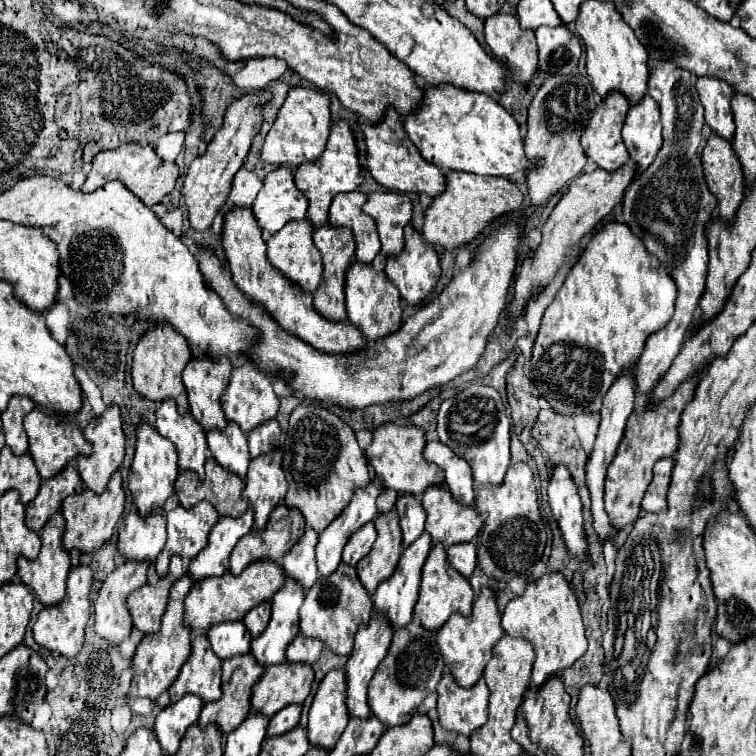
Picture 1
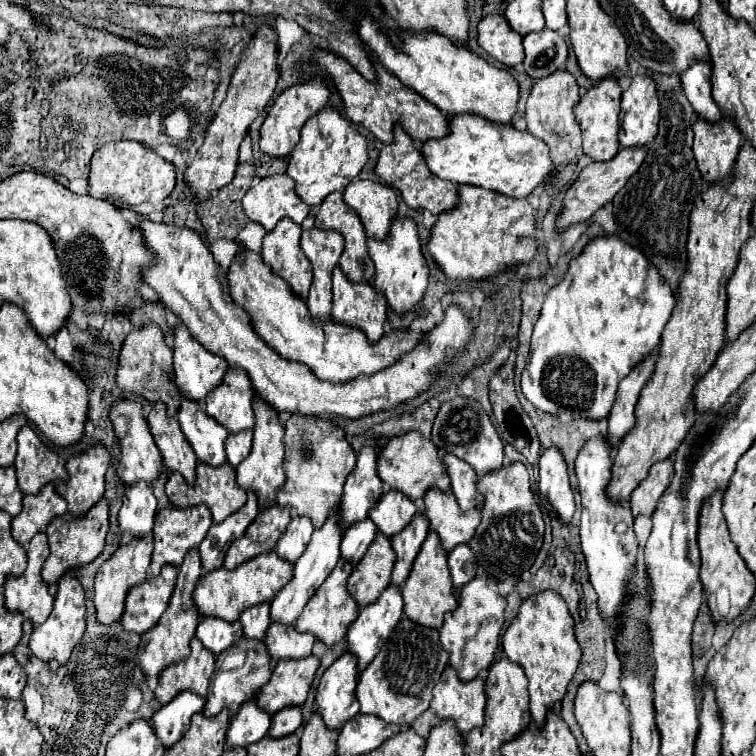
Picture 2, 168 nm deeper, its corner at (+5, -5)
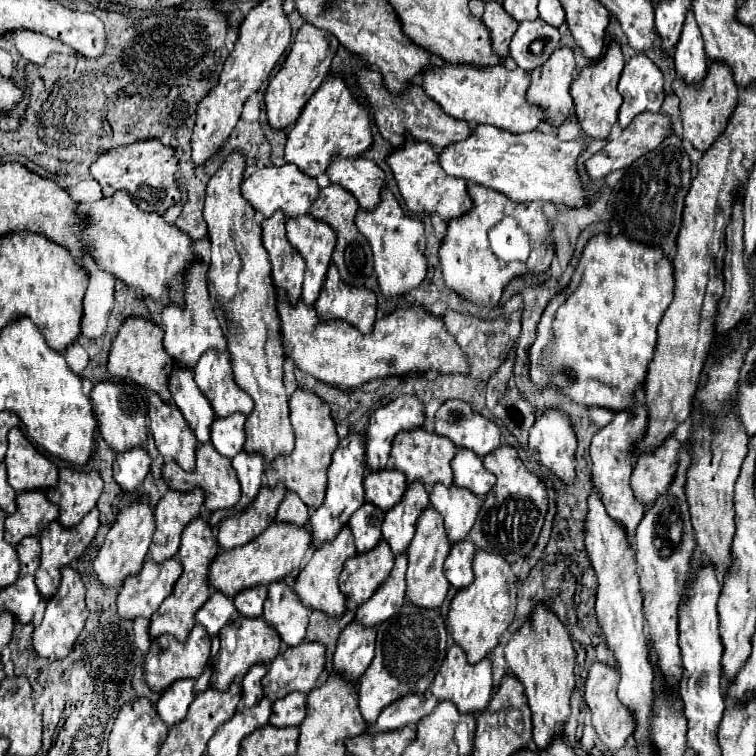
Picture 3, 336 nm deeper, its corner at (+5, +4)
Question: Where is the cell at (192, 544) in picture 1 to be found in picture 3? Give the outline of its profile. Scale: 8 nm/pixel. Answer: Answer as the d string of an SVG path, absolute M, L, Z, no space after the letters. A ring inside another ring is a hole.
M167 491L155 507L157 529L153 533L153 543L149 555L153 561L161 563L177 555L179 539L185 525L199 517L203 509L203 491Z

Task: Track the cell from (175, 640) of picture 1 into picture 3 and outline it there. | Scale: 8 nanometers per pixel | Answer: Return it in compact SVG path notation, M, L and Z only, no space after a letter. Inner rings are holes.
M197 517L191 523L187 523L187 527L183 529L181 547L179 547L179 561L183 565L183 575L175 583L173 595L167 597L167 601L153 613L153 617L151 617L151 637L161 635L161 633L171 633L179 641L189 637L189 631L195 625L195 613L211 597L209 583L207 583L207 569L209 569L211 561L215 559L217 551L219 551L219 545L217 545L217 539L213 537L213 529L207 523L207 519Z

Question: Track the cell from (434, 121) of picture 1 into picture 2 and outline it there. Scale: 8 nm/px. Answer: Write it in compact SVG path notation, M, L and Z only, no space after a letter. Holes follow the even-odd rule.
M475 114L449 118L447 136L423 142L419 150L429 170L441 180L489 188L511 198L525 198L541 182L551 180L553 172L549 146L543 140L529 132L519 132L509 124L495 124Z

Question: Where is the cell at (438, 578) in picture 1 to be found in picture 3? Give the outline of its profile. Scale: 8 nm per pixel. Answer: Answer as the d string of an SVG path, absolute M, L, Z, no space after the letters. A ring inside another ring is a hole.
M427 507L423 515L419 517L419 527L415 527L415 539L411 539L411 547L407 547L407 557L409 557L409 567L407 567L407 601L415 603L417 607L427 607L427 609L437 609L447 591L449 583L443 575L443 561L449 555L451 543L443 531L443 519L435 507Z

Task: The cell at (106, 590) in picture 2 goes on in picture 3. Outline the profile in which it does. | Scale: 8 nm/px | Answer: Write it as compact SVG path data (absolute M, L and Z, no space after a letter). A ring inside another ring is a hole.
M141 495L137 503L125 507L119 511L113 527L109 529L109 533L105 535L105 543L103 547L99 549L95 561L93 561L93 567L95 567L95 573L99 577L99 581L105 585L105 587L121 587L123 579L127 575L133 575L137 571L141 571L141 565L143 565L143 559L149 551L149 545L151 545L151 535L155 531L155 519L153 519L153 509L149 505L149 495Z

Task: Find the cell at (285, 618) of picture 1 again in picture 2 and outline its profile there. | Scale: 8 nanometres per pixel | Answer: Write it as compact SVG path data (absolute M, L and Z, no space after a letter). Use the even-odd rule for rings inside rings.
M335 512L327 518L325 526L315 530L311 536L311 542L307 546L307 550L303 552L303 556L295 562L293 566L293 578L289 580L289 584L285 584L273 598L271 602L271 622L275 624L295 624L295 620L299 618L299 614L303 612L307 600L311 600L311 596L315 594L315 590L319 588L319 584L323 584L323 580L329 576L329 572L335 568L337 560L339 560L339 544L341 544L341 530L337 528L337 518Z

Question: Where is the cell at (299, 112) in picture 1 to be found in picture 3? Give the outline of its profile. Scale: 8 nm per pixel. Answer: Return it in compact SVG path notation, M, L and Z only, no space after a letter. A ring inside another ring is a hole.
M303 23L303 27L295 35L295 41L291 45L291 51L289 51L285 63L281 65L277 75L269 81L269 87L265 91L267 119L273 129L287 129L289 125L293 125L297 121L297 117L301 115L309 97L329 75L329 67L331 67L337 47L339 47L339 41L331 33L317 29L309 23Z

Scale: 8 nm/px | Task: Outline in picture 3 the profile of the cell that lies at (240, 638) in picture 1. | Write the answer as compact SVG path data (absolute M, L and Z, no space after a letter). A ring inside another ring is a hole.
M215 591L195 617L201 625L205 625L209 635L217 635L221 627L239 617L239 611L235 609L233 599L227 599L227 595L219 595L219 591Z

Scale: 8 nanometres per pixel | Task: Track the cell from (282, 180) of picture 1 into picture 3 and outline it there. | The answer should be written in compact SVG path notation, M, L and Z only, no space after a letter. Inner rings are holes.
M285 163L283 167L267 167L267 169L259 169L255 171L251 177L247 177L241 185L241 191L245 195L245 199L249 203L253 203L253 207L257 211L263 213L263 217L267 219L269 215L273 215L275 211L283 211L287 217L299 217L305 215L311 207L311 203L317 199L319 195L319 187L315 177L305 175L301 169L297 169L291 163Z

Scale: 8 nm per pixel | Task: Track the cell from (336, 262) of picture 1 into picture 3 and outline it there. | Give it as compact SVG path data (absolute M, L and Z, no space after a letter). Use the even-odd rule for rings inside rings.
M311 215L289 217L287 223L287 239L305 259L305 281L303 281L303 303L311 307L319 297L323 287L323 279L327 267L331 263L331 255L335 249L335 231Z

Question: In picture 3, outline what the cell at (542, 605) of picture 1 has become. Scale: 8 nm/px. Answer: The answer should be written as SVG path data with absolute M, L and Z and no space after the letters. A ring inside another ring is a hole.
M539 605L535 607L531 619L527 619L525 625L511 635L505 647L505 659L509 671L525 687L529 709L533 711L533 741L537 747L547 747L547 743L551 743L555 735L561 735L563 725L571 715L569 697L575 687L575 651L569 633L555 613Z

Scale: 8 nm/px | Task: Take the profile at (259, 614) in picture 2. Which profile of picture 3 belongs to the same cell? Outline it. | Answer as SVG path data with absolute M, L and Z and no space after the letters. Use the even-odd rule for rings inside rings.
M251 587L251 591L243 591L243 595L237 595L233 601L241 615L261 617L265 599L267 599L267 587Z

